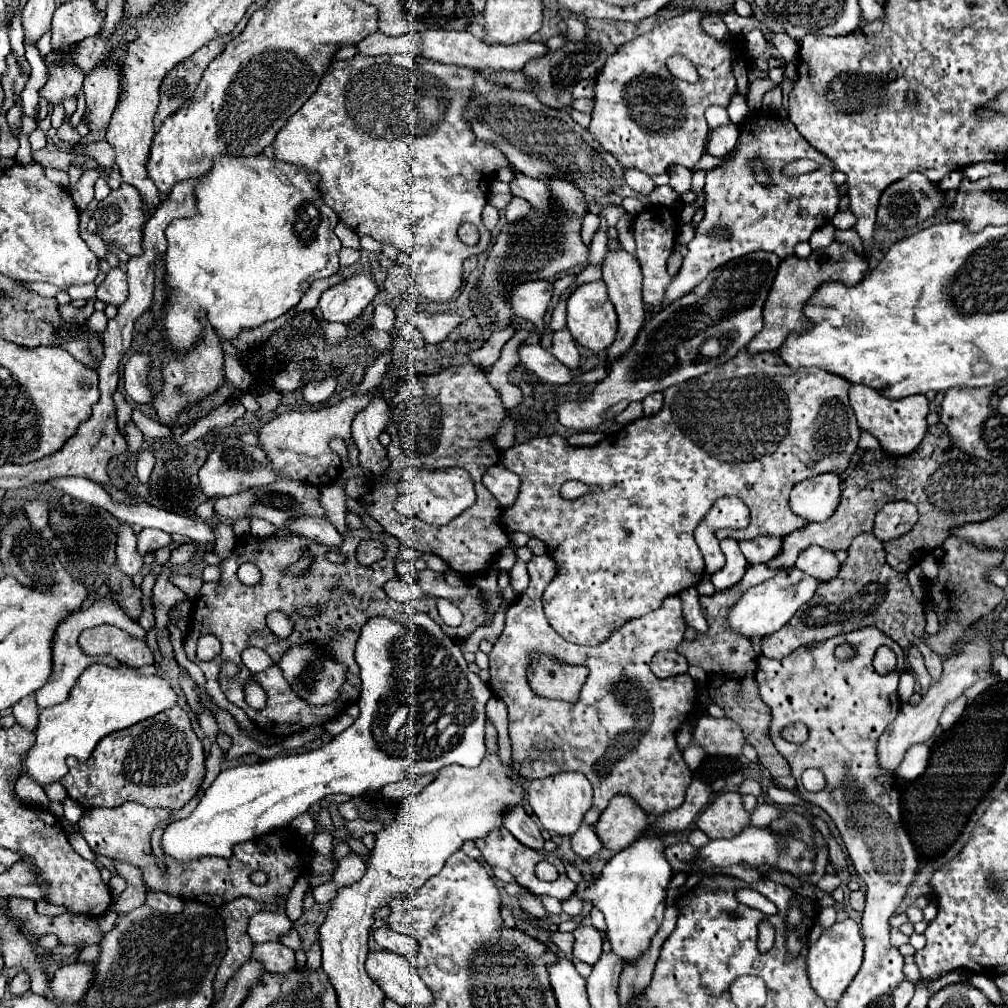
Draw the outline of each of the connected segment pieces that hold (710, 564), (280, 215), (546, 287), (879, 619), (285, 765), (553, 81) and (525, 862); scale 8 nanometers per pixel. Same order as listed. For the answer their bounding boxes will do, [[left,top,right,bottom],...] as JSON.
[[695,497,750,573],[163,155,341,351],[511,281,553,344],[761,533,925,657],[161,613,491,861],[523,29,617,109],[475,827,577,901]]

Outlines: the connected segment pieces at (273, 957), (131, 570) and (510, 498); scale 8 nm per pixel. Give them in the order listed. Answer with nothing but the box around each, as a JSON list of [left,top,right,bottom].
[[253,941,295,975],[117,523,143,577],[483,465,521,509]]

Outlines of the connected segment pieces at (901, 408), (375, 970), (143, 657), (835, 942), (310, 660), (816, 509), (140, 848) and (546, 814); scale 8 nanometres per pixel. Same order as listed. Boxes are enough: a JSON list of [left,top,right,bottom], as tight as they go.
[[849,385,929,457],[365,951,433,1007],[79,625,153,667],[807,919,863,1001],[279,645,345,705],[789,473,841,521],[77,803,171,869],[525,771,593,837]]

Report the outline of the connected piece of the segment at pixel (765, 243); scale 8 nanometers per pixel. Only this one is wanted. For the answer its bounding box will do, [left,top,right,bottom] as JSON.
[665,109,839,303]

